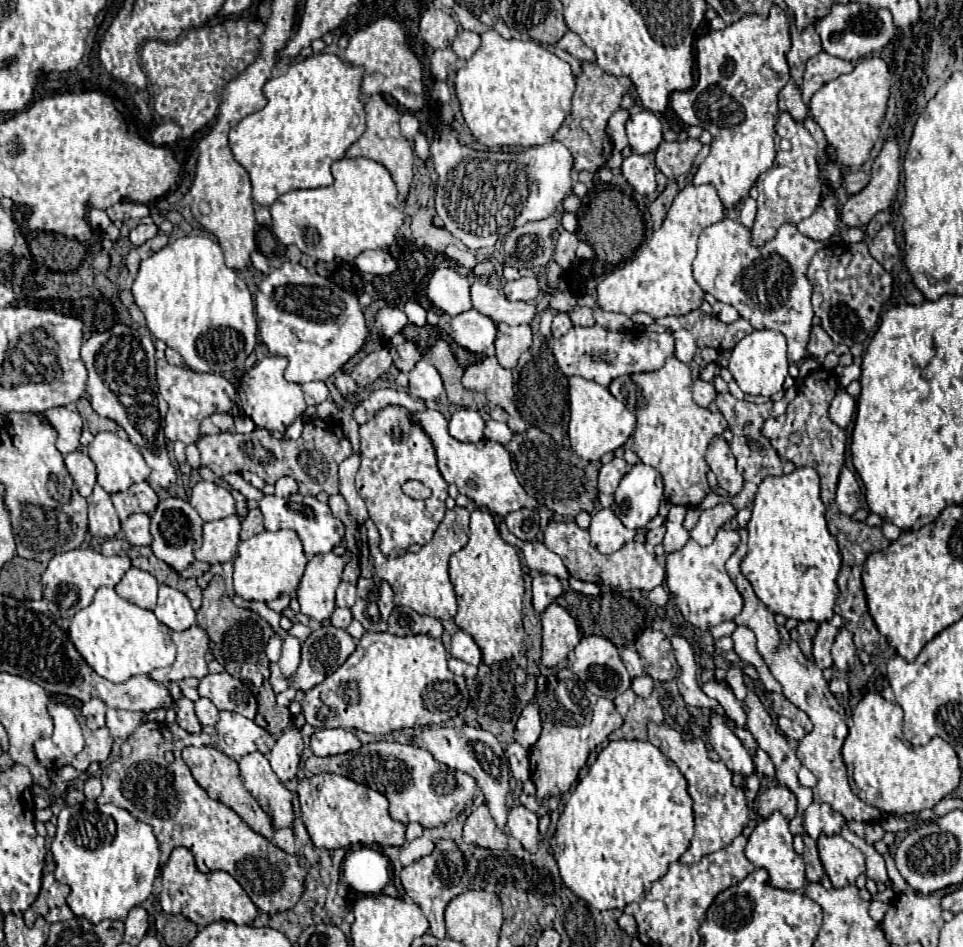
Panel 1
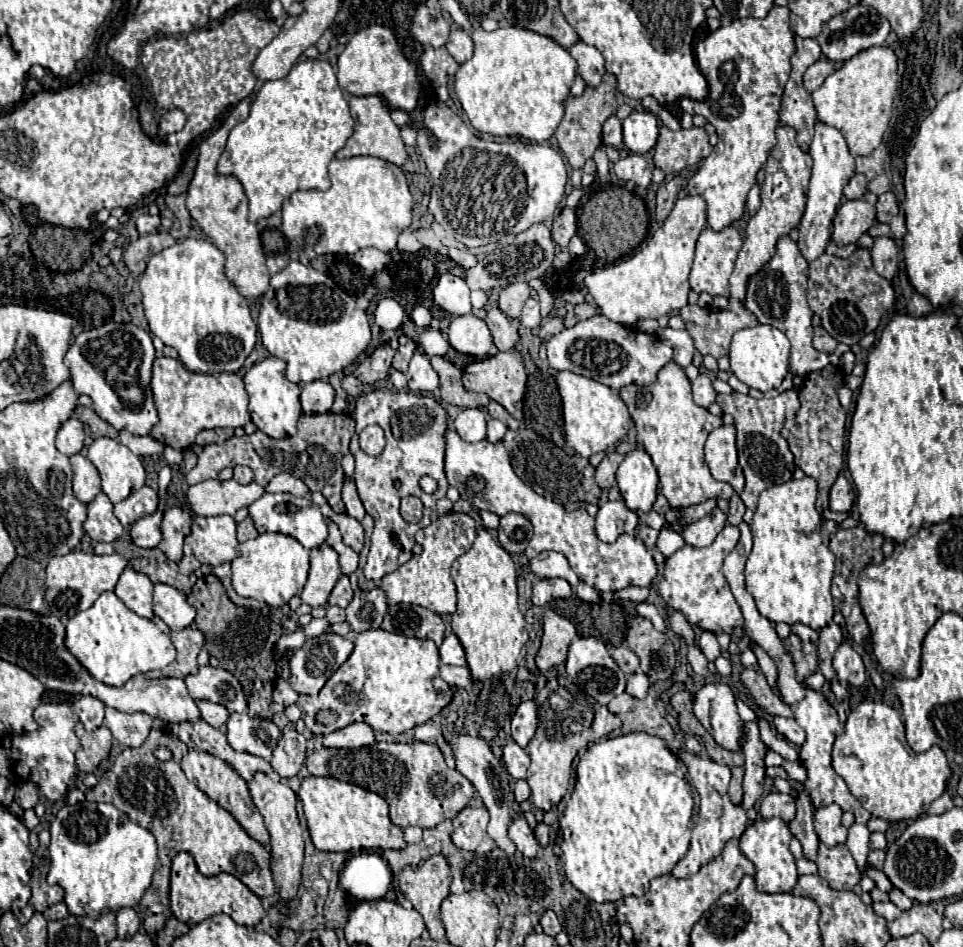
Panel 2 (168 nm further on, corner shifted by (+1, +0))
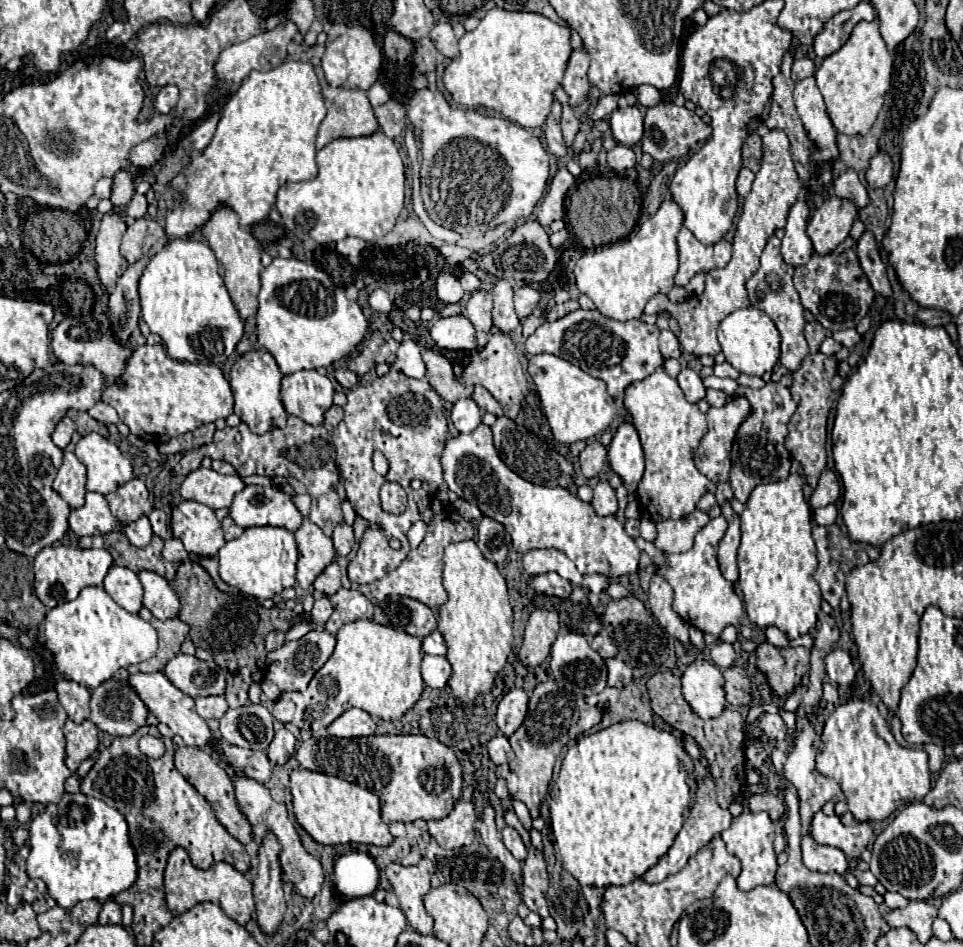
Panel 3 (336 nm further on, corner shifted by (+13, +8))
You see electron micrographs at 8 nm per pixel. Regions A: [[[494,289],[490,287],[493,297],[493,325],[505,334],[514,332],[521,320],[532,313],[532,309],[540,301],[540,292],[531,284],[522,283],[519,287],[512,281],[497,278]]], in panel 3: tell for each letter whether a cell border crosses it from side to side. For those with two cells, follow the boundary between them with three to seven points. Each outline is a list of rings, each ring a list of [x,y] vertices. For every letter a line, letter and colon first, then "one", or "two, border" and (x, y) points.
A: two, border (516, 285), (512, 296), (512, 303), (515, 313), (521, 319)

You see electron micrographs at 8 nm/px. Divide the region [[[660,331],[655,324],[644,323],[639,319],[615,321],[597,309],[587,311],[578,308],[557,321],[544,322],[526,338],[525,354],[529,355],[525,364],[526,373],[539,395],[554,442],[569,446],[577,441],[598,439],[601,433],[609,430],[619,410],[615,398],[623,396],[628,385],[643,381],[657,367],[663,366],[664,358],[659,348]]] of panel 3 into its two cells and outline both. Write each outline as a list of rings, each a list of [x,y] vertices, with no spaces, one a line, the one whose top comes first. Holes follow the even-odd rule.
[[[578,308],[557,321],[546,321],[543,325],[540,325],[532,335],[526,338],[525,354],[533,356],[548,353],[561,357],[568,363],[580,367],[588,375],[604,381],[607,386],[607,393],[612,398],[616,398],[623,396],[628,385],[643,381],[649,375],[652,375],[657,367],[663,366],[664,358],[661,356],[659,348],[660,331],[661,329],[658,329],[655,324],[644,323],[639,319],[615,321],[612,318],[605,317],[597,309],[587,311]]]
[[[548,353],[529,356],[525,367],[530,383],[539,395],[554,442],[569,446],[577,441],[598,439],[601,433],[609,430],[619,409],[615,405],[615,398],[607,393],[604,381]]]

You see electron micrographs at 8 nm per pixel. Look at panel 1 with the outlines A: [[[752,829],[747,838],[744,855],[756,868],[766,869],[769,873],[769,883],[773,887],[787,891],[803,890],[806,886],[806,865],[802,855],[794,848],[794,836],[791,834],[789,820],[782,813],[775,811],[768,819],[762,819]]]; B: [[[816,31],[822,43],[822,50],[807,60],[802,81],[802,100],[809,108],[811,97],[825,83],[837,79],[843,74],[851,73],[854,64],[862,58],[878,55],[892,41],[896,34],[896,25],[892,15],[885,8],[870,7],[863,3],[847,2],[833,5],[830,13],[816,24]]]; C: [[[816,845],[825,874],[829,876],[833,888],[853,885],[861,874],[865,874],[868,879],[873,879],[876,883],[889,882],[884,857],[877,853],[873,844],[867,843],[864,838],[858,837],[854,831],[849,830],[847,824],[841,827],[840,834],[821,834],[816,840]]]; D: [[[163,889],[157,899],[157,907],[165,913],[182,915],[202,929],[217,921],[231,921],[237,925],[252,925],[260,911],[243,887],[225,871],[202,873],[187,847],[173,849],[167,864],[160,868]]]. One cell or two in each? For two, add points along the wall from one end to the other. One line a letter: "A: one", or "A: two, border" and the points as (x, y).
A: one
B: two, border (821, 50), (838, 56), (854, 63)
C: two, border (840, 833), (864, 856), (864, 873)
D: one

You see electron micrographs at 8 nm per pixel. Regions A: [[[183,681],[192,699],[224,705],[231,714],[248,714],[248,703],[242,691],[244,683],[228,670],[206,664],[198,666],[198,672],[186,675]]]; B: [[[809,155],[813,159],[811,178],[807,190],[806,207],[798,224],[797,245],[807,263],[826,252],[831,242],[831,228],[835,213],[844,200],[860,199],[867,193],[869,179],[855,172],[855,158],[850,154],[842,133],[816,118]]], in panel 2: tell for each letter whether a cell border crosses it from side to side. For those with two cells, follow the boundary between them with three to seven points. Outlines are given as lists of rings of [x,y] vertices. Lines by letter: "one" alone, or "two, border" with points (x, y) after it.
A: one
B: two, border (855, 172), (842, 189), (842, 197), (844, 199)

